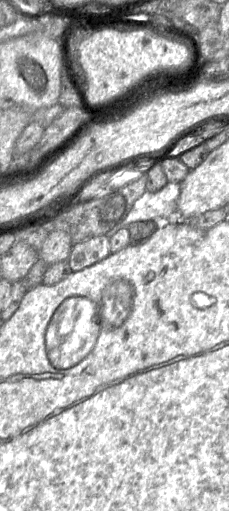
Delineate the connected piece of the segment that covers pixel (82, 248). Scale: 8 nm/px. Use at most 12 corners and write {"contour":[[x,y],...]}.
{"contour":[[95,236],[73,245],[67,262],[72,272],[110,254],[109,237]]}

